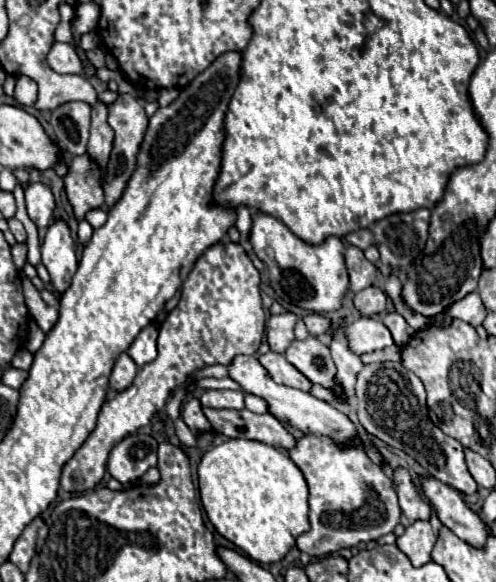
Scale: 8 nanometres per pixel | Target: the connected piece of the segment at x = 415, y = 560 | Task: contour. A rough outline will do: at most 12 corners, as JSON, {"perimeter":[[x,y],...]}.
{"perimeter":[[415,521],[397,539],[413,565],[431,561],[437,537],[429,521]]}

